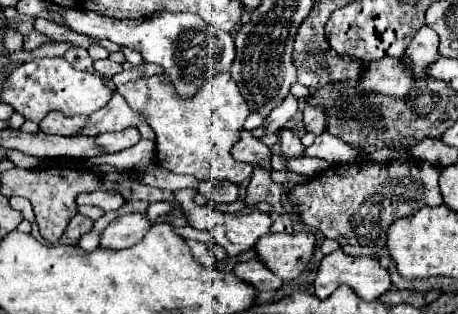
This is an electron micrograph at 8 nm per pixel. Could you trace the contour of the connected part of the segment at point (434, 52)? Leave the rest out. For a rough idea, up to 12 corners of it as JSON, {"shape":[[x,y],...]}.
{"shape":[[424,25],[412,37],[402,65],[412,81],[428,79],[440,59],[438,37]]}

